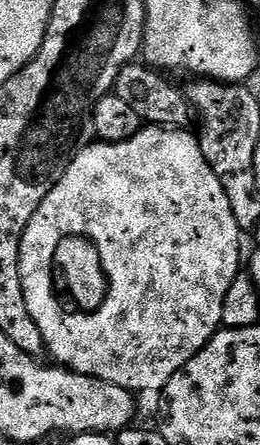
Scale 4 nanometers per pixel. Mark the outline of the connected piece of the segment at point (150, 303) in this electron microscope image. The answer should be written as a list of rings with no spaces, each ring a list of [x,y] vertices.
[[[144,127],[122,143],[105,141],[96,145],[85,144],[70,167],[66,167],[66,175],[62,175],[50,195],[42,199],[42,207],[34,211],[34,219],[30,219],[22,235],[22,291],[26,295],[26,307],[30,307],[30,319],[34,319],[34,323],[38,323],[38,331],[42,331],[44,348],[49,354],[52,352],[51,360],[73,373],[126,387],[134,395],[159,394],[166,383],[170,383],[173,375],[186,362],[194,359],[202,347],[206,347],[206,343],[221,328],[222,303],[226,303],[226,291],[230,291],[230,283],[234,283],[234,279],[242,272],[242,230],[234,219],[234,211],[230,211],[230,199],[226,199],[226,191],[222,191],[222,183],[218,183],[218,175],[214,175],[210,163],[206,163],[206,155],[202,155],[197,134],[188,132],[192,131],[184,127]]]

